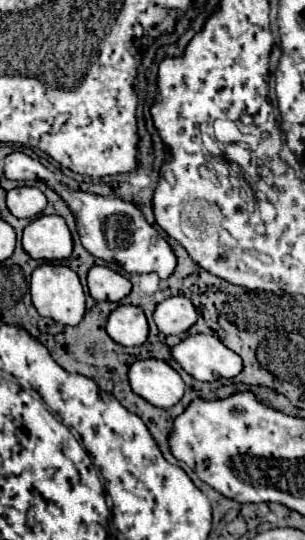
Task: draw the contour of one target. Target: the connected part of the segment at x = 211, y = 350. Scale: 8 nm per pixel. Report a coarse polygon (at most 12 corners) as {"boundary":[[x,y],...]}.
{"boundary":[[188,335],[172,359],[194,379],[232,379],[242,359],[214,335]]}

